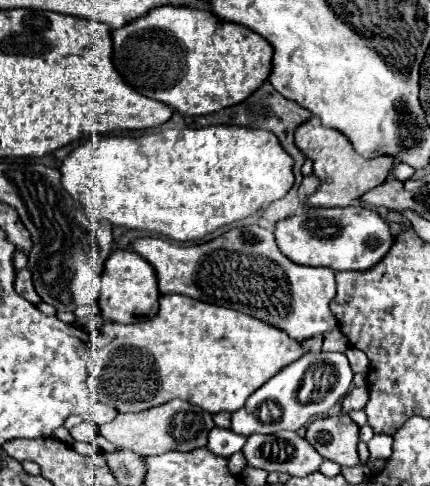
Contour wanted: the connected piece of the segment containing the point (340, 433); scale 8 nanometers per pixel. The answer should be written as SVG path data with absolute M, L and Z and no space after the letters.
M340 414L312 422L306 430L306 440L312 442L326 460L340 466L356 466L360 462L356 452L358 430L360 426L348 414Z

